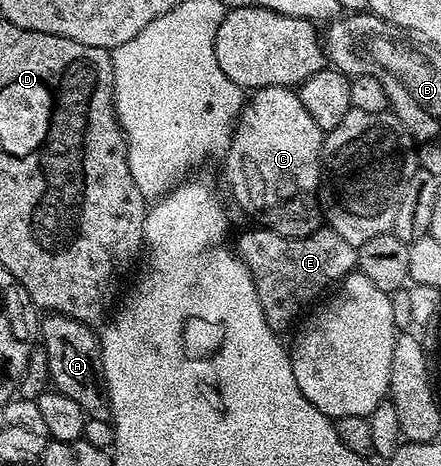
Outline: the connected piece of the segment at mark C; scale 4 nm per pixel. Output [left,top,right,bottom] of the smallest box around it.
[224,87,324,239]

